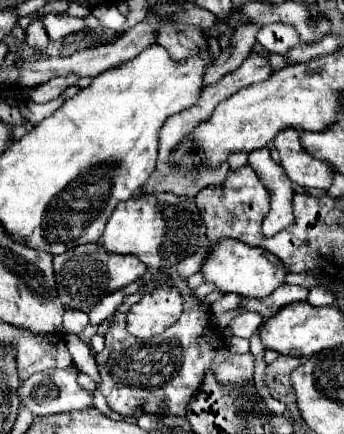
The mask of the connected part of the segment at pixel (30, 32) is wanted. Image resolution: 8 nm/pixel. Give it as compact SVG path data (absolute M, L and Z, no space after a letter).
M35 20L29 24L29 28L25 30L25 42L27 42L27 46L39 48L39 50L49 44L49 36L47 36L41 20Z

